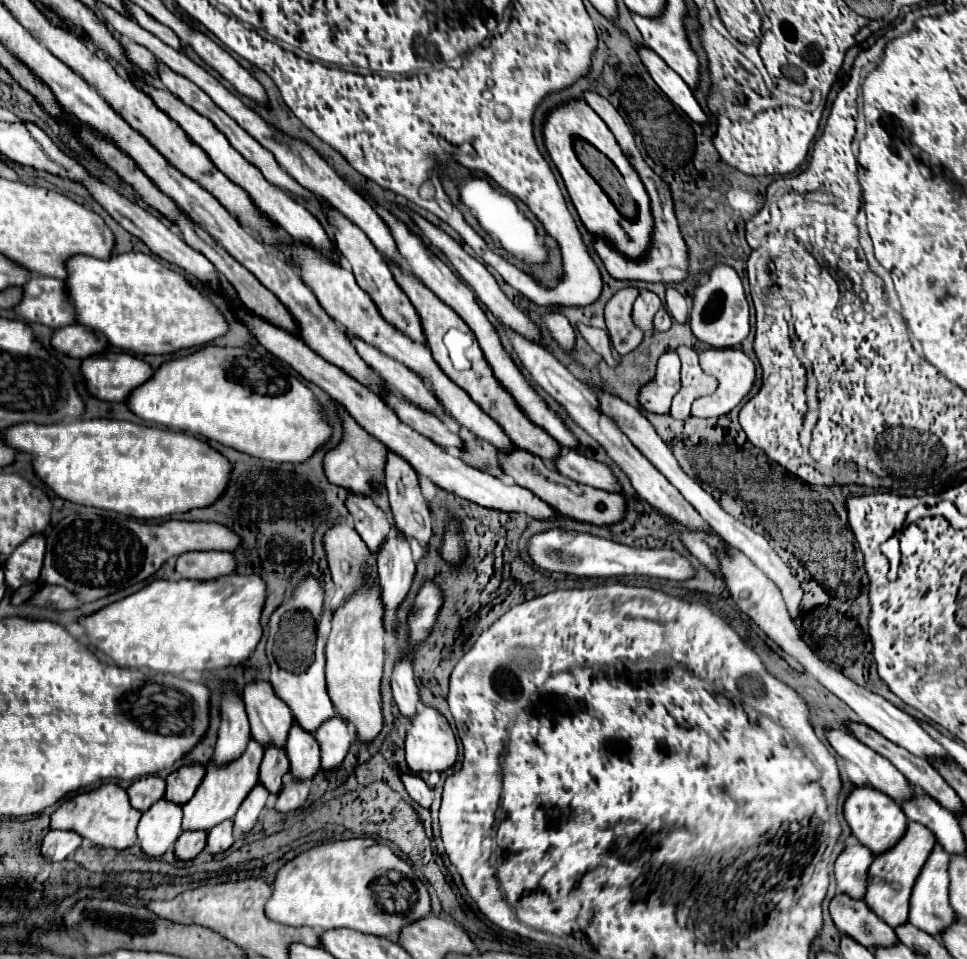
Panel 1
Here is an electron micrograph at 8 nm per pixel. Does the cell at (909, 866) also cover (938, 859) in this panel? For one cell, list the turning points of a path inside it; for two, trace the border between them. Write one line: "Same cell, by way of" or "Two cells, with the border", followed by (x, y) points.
Two cells, with the border (908, 921), (910, 895), (915, 885), (915, 880), (921, 873), (936, 841)

